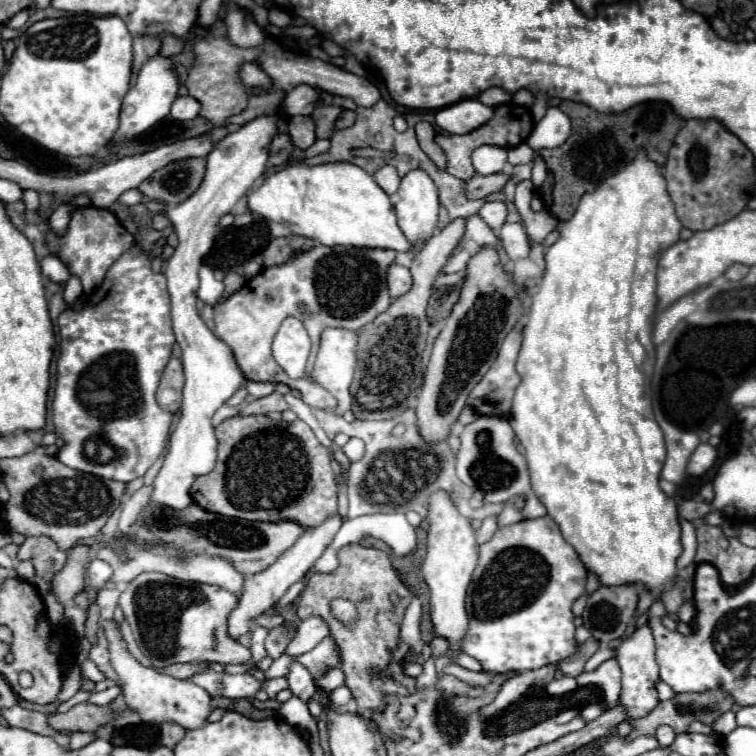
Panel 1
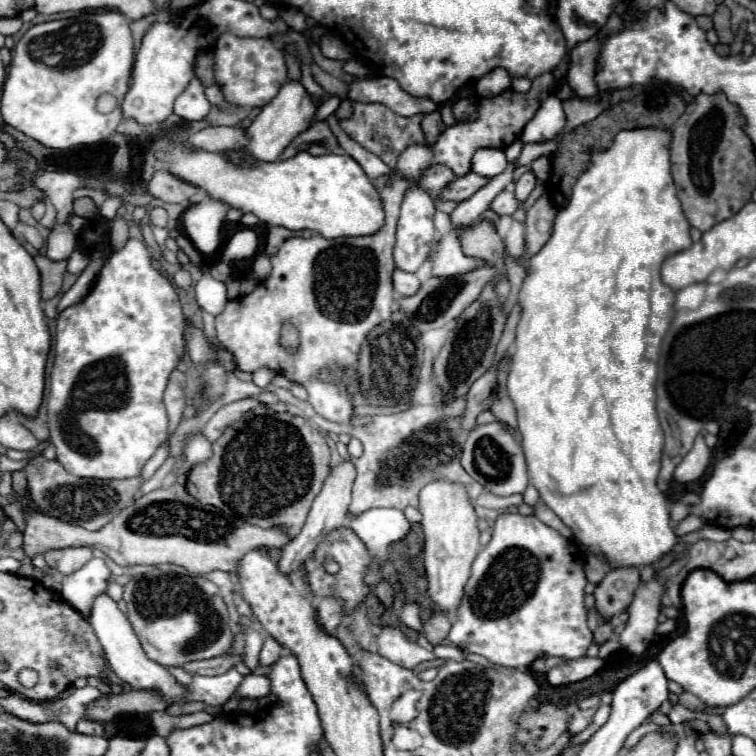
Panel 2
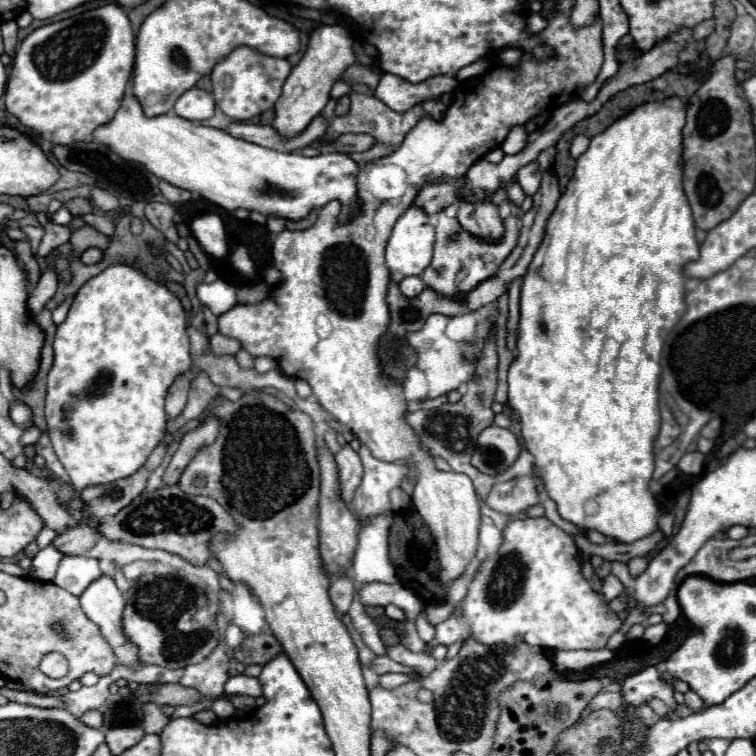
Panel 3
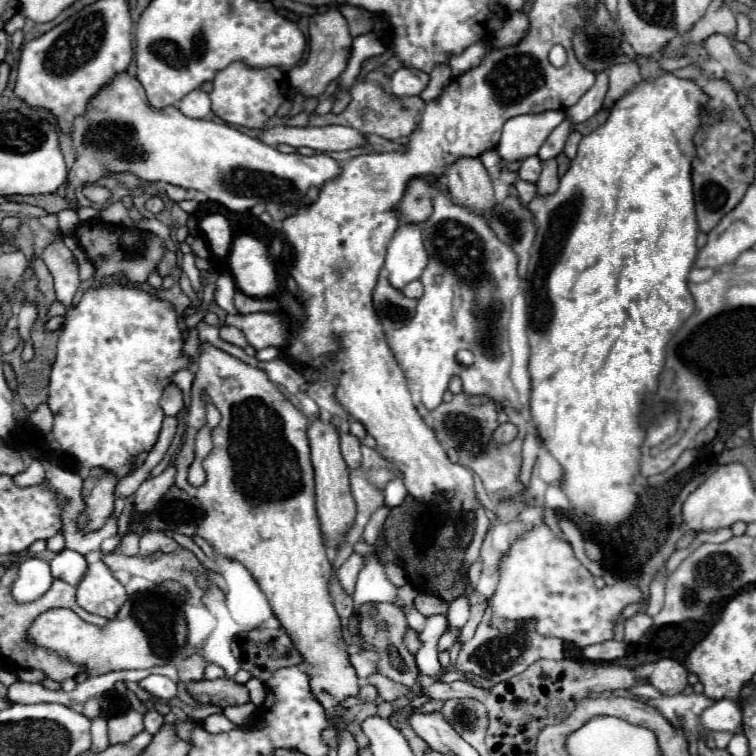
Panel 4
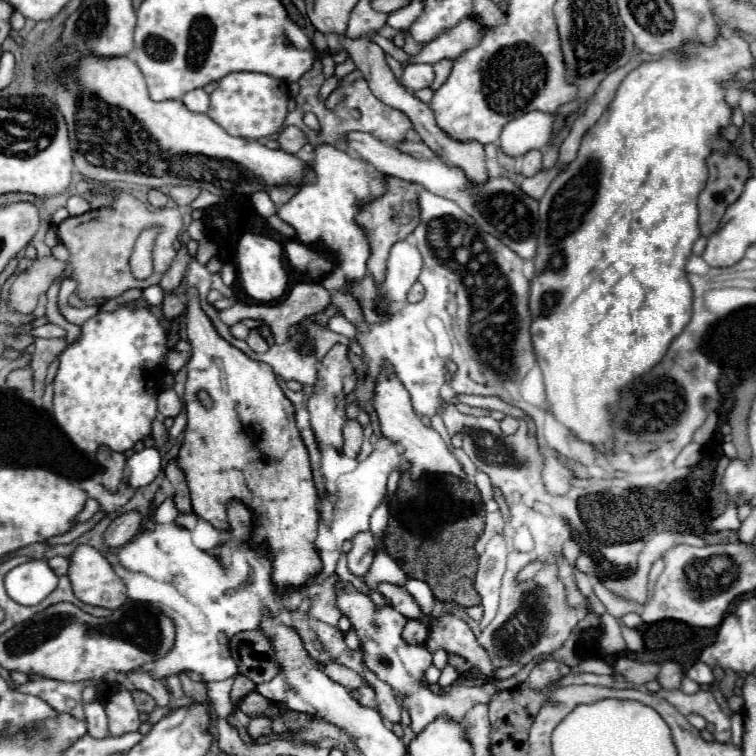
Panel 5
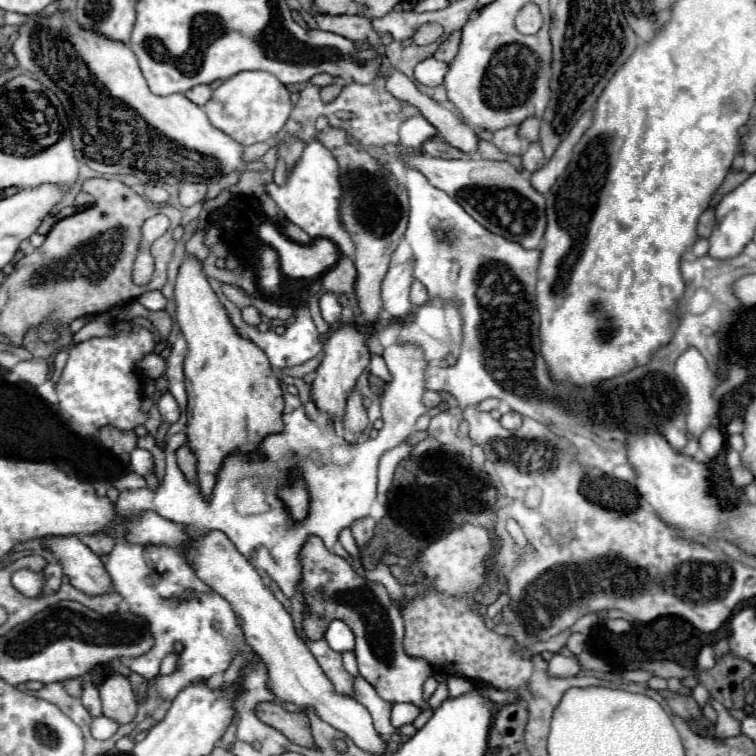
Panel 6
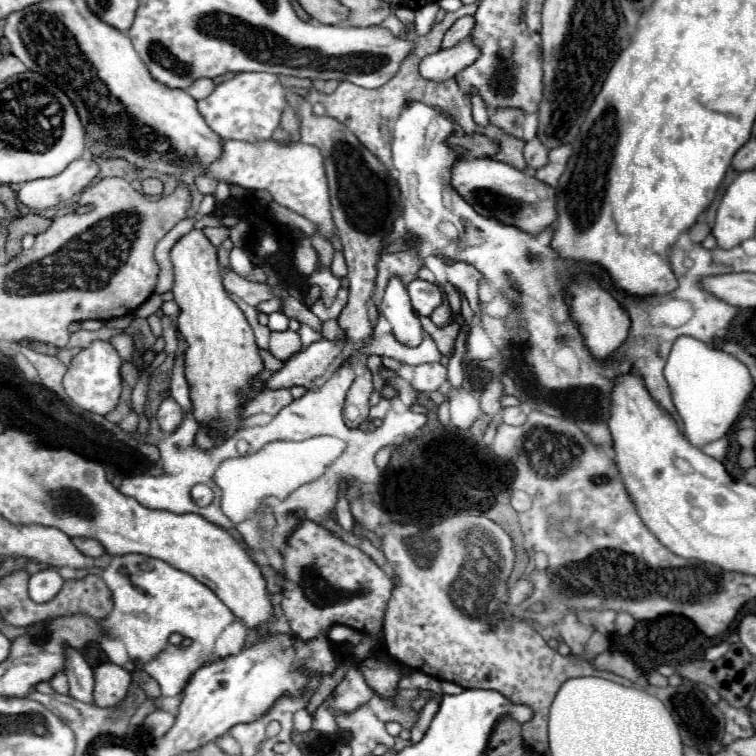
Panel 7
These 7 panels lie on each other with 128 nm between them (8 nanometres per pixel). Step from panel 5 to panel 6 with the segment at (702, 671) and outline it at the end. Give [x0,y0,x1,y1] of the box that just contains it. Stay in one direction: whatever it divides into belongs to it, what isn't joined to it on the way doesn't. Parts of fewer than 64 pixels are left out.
[696,646,714,670]

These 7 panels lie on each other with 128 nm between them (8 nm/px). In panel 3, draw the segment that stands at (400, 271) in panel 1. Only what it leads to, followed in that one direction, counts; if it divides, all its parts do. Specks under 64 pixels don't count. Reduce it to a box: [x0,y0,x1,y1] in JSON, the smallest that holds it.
[398,276,424,298]

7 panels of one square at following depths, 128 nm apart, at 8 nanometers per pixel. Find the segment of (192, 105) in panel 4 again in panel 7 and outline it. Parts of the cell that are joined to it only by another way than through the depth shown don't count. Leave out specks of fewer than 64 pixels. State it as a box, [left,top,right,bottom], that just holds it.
[186,78,214,100]

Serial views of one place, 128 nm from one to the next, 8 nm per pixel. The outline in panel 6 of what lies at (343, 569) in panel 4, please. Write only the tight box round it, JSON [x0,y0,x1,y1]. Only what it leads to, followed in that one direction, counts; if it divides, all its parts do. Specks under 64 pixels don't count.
[352,518,376,550]

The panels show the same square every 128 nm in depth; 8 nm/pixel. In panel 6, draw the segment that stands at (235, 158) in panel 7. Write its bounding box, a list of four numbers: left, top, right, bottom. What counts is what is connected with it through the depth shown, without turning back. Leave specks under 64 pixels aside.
[266,142,356,258]

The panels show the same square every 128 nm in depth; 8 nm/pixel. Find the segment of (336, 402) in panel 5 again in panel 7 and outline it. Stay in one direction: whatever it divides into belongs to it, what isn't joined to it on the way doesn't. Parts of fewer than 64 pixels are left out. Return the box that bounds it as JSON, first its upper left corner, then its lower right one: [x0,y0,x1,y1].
[296,96,400,346]

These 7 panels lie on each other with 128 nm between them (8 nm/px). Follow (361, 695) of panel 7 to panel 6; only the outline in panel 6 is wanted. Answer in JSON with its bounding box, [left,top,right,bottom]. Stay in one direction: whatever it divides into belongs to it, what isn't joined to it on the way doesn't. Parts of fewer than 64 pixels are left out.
[300,538,432,712]

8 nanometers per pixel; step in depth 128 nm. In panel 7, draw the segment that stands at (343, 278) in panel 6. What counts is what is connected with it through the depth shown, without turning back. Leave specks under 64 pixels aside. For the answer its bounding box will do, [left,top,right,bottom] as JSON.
[330,238,348,278]

